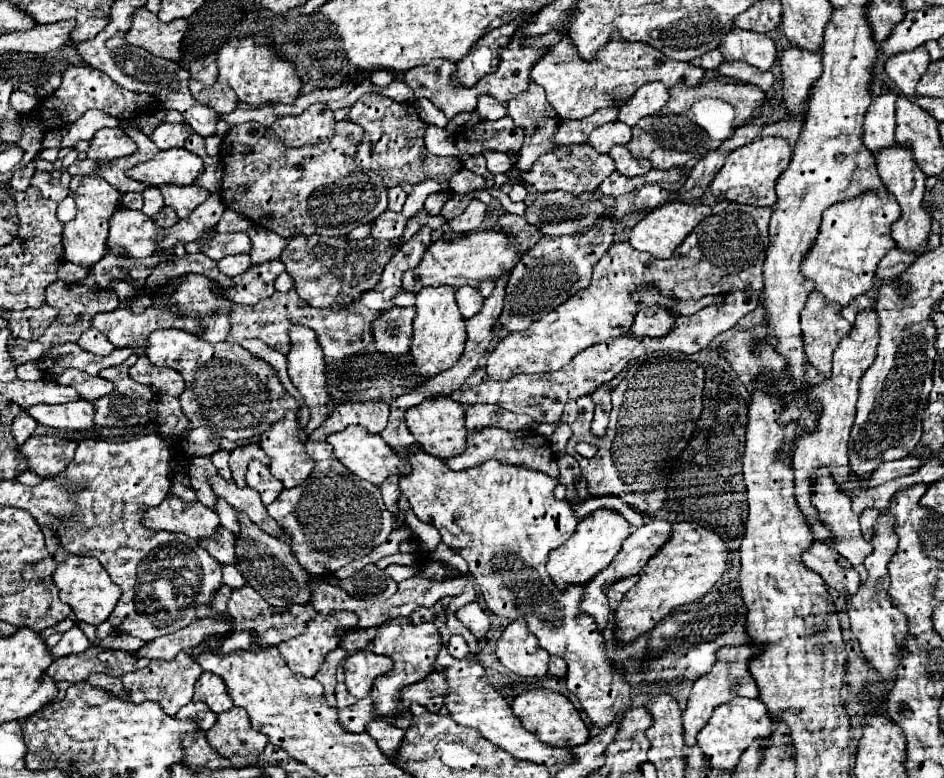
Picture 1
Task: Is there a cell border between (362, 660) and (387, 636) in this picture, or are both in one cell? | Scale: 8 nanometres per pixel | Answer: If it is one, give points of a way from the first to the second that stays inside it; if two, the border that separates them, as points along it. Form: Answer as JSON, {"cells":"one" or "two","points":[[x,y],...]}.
{"cells":"two","points":[[369,696],[375,680],[380,675],[390,672],[391,668],[393,668],[393,661],[390,659],[390,656],[374,653],[370,647]]}

